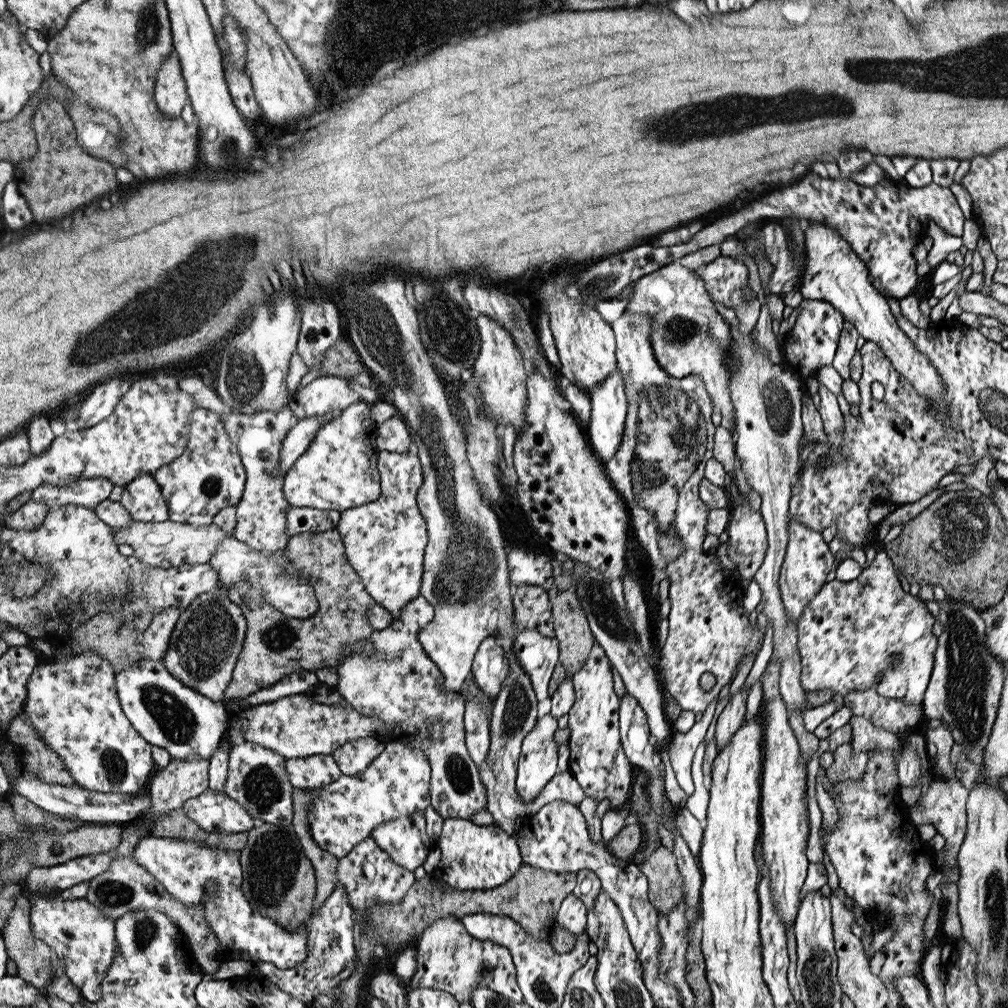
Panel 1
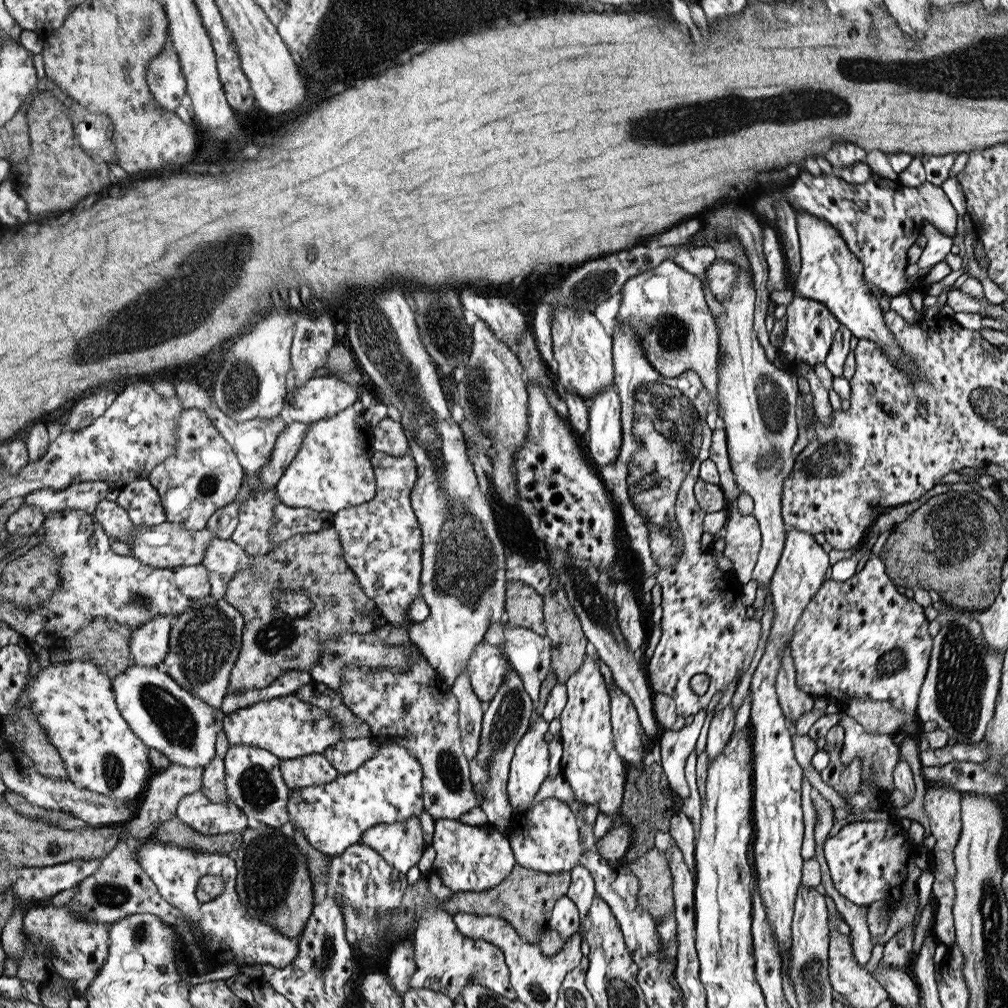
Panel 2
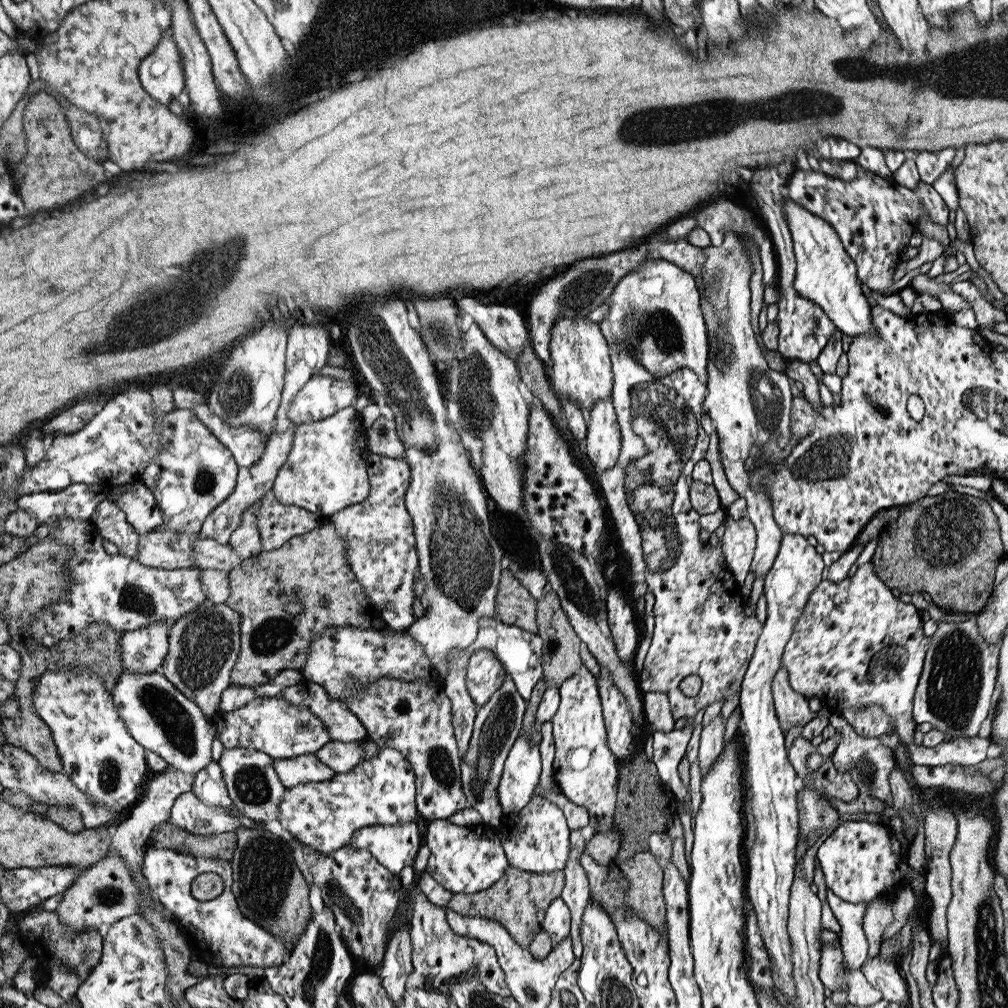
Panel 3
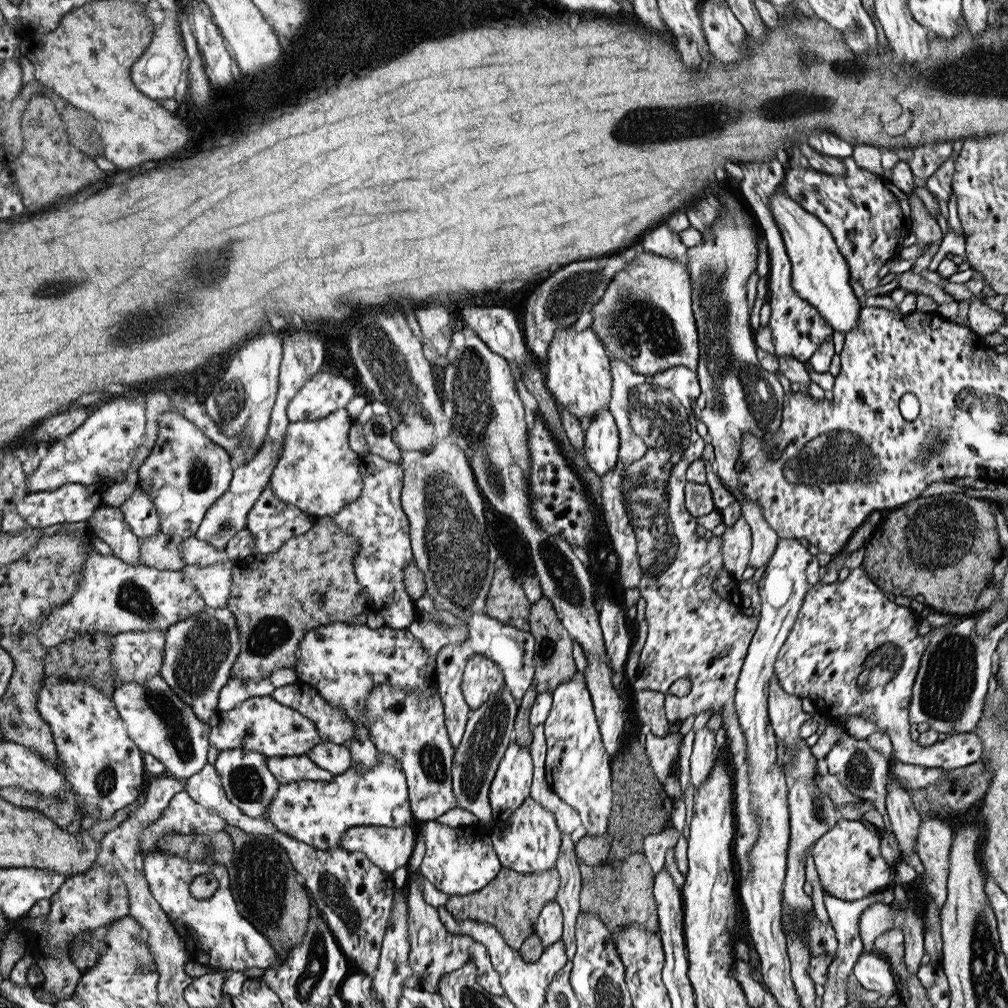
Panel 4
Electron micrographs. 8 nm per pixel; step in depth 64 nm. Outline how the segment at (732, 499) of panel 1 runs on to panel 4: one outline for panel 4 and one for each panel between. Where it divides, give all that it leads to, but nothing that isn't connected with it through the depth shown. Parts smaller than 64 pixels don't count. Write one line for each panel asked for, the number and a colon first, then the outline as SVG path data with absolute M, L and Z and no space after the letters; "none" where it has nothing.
2: M731 500L727 506L729 518L725 522L725 546L723 556L733 562L731 572L735 574L739 584L747 584L753 580L753 568L757 566L759 552L761 552L761 528L757 518L751 516L739 516L737 512L737 500Z
3: M749 518L725 520L725 534L721 538L721 552L725 560L725 568L731 572L737 584L743 584L747 572L751 572L751 562L757 548L757 530Z
4: M739 516L739 520L731 528L725 528L721 540L723 568L735 582L743 582L741 576L749 566L749 554L753 548L753 534L749 522L743 516Z

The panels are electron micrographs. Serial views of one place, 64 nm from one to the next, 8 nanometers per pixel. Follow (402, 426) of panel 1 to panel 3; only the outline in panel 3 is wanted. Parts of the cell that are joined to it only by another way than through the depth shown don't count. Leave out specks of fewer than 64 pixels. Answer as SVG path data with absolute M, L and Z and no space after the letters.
M377 418L369 428L367 428L367 450L371 454L387 456L393 460L401 460L407 456L407 448L403 448L401 440L397 438L399 426L395 420L387 418Z

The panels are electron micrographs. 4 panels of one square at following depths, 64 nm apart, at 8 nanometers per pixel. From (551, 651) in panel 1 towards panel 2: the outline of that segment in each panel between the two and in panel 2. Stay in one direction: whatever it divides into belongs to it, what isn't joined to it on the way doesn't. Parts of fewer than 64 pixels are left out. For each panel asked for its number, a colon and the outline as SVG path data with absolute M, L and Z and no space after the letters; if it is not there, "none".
2: M489 624L489 630L485 632L483 640L491 646L497 646L501 650L501 654L507 658L509 662L509 670L515 670L515 674L521 678L525 692L531 700L537 700L537 692L541 682L545 680L545 674L551 672L549 670L549 654L551 654L551 640L545 636L539 636L531 630L525 628L509 628L507 624Z

